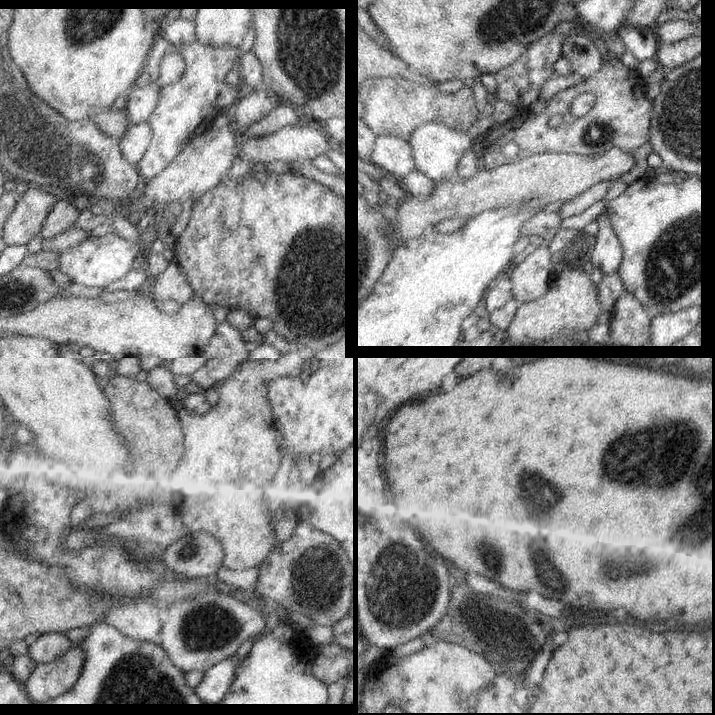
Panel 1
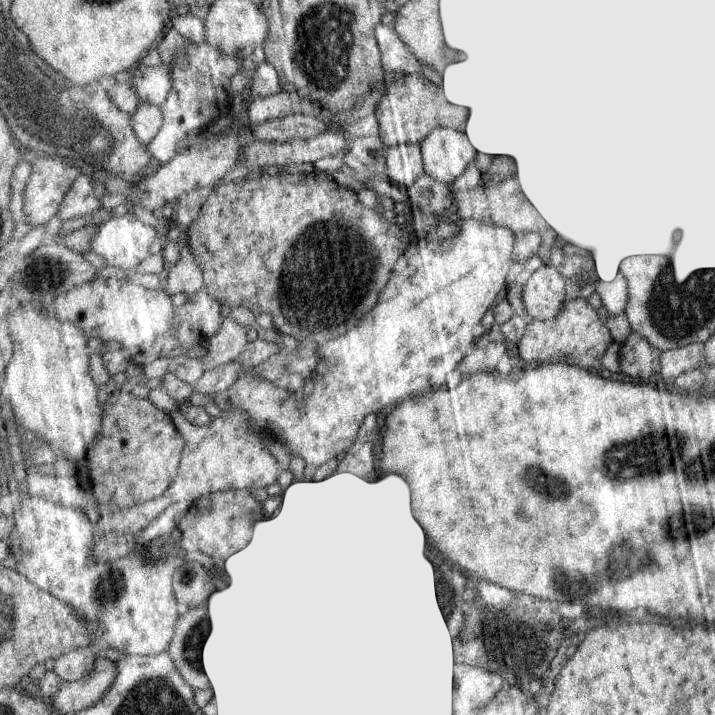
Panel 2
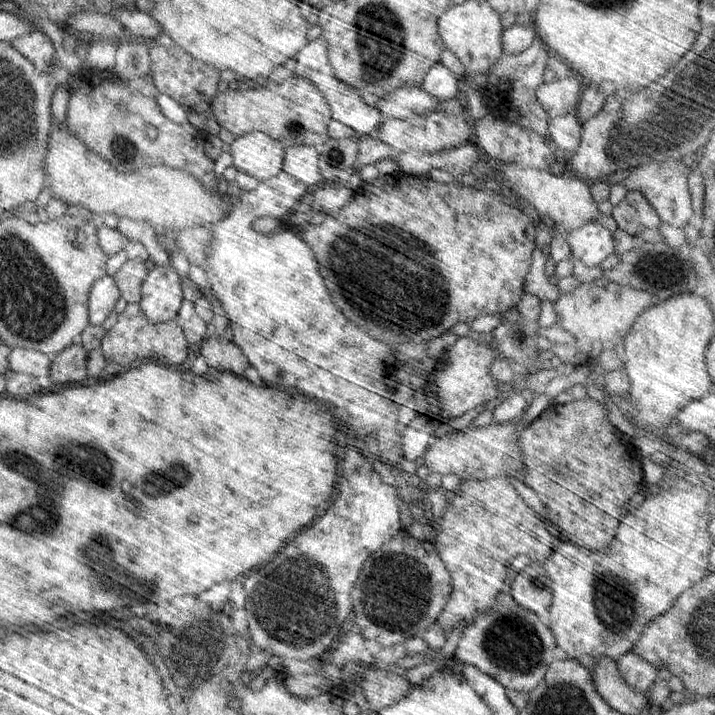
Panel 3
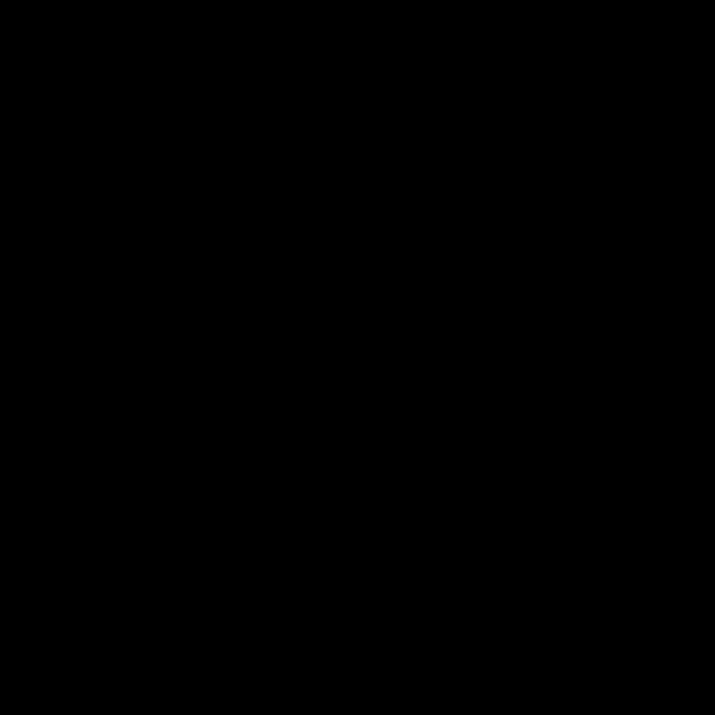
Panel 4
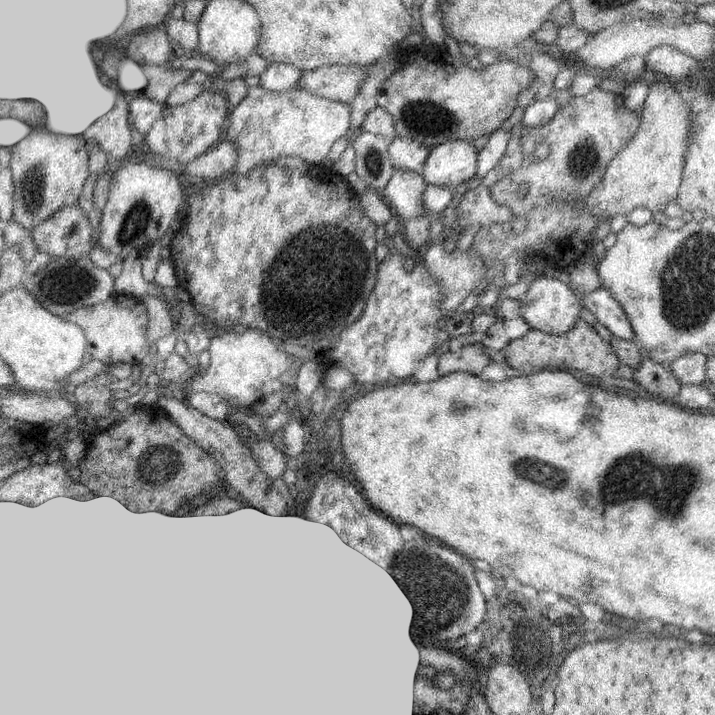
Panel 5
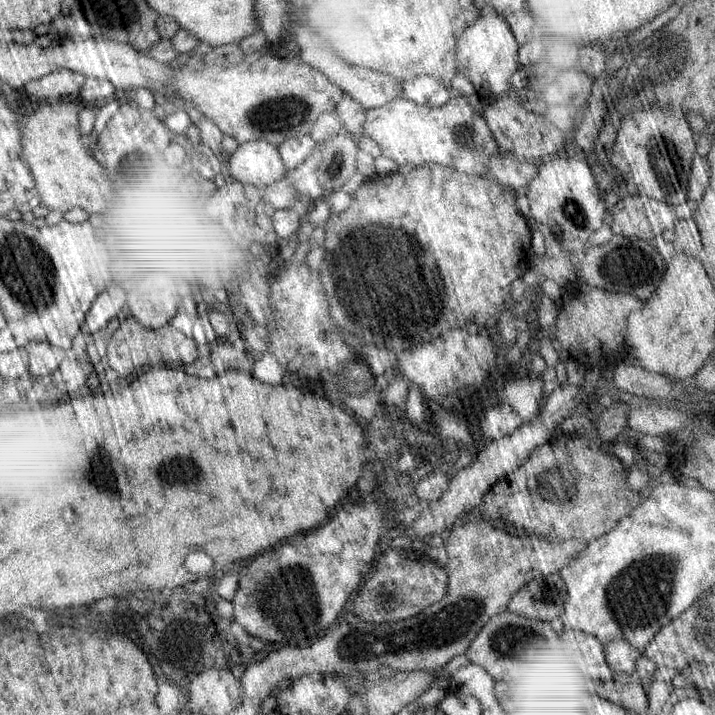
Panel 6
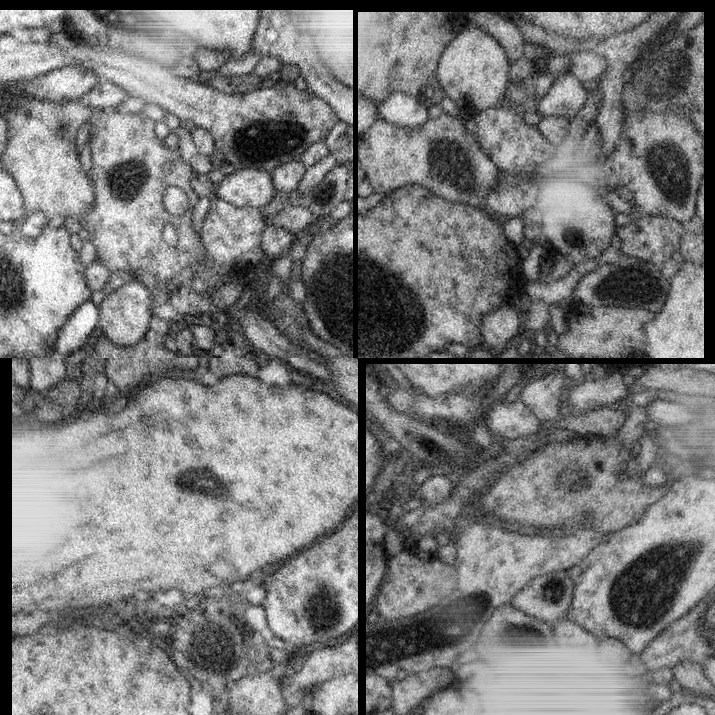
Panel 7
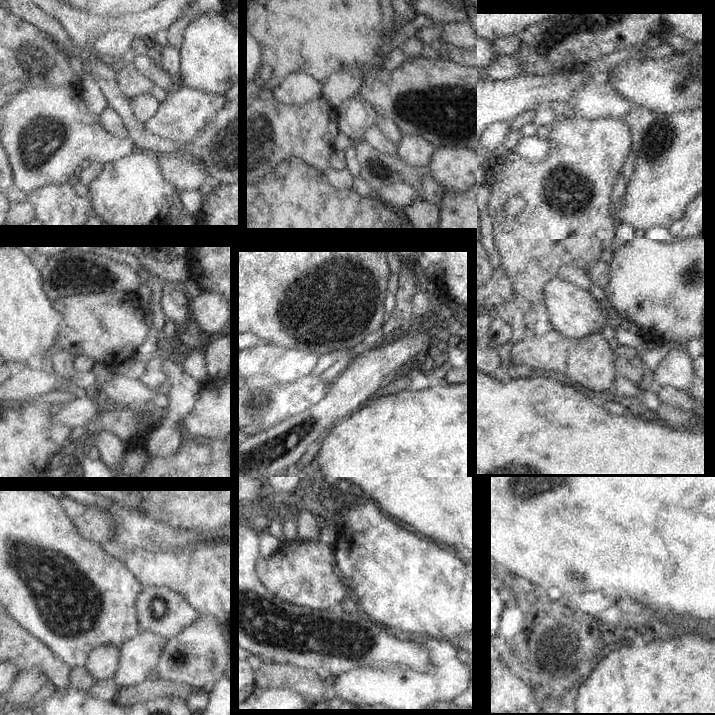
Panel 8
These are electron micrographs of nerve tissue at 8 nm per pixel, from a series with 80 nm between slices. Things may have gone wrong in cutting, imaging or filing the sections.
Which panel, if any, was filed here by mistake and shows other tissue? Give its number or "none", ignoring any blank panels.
none

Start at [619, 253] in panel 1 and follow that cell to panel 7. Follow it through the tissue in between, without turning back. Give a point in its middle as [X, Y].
[72, 336]

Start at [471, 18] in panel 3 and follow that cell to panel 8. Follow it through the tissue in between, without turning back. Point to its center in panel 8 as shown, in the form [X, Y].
[213, 54]

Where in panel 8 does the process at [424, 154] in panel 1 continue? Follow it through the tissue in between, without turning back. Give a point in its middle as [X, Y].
[456, 169]

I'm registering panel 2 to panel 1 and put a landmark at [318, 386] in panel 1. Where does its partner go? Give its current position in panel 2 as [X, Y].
[312, 395]

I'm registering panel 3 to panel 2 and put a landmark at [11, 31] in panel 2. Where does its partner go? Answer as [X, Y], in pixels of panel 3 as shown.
[703, 49]

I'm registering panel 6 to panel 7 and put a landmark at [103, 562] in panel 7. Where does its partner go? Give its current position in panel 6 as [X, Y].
[85, 554]

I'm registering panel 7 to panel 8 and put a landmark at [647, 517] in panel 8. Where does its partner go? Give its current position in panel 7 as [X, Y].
[112, 514]

